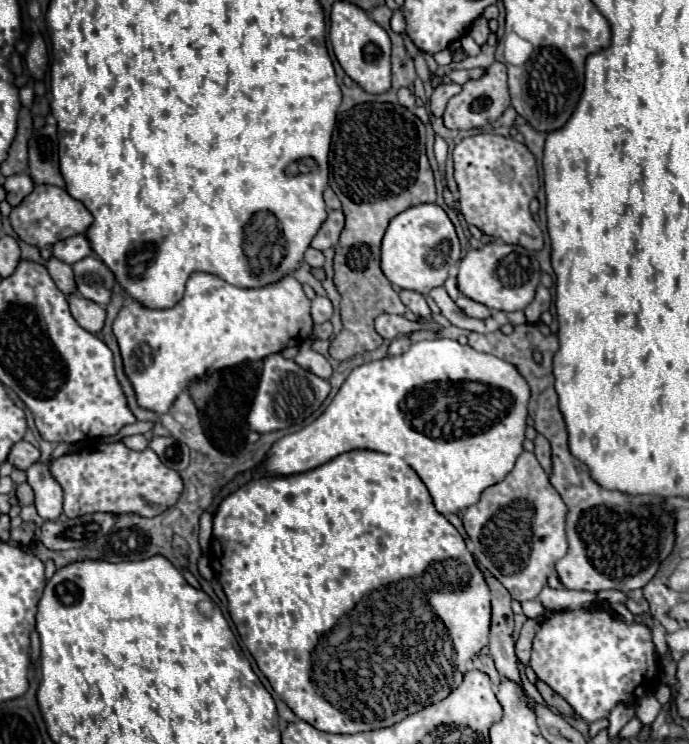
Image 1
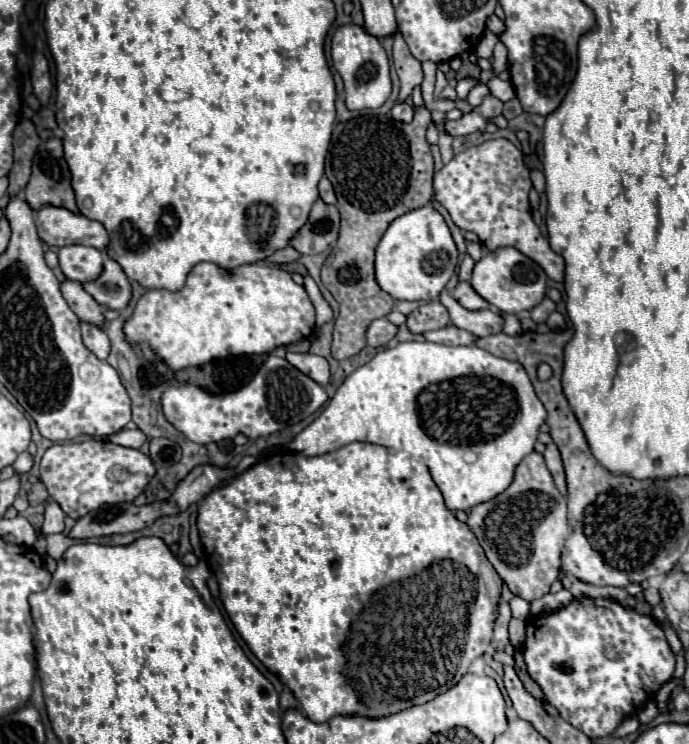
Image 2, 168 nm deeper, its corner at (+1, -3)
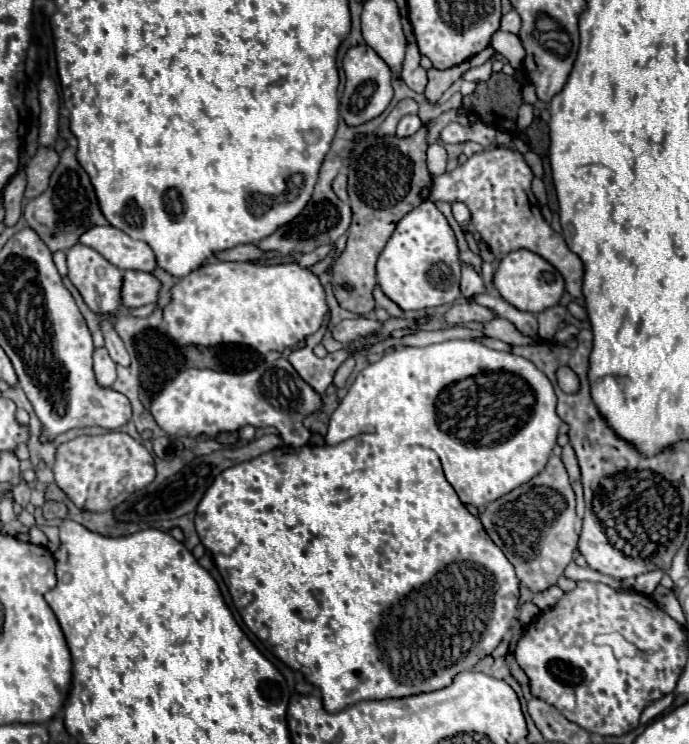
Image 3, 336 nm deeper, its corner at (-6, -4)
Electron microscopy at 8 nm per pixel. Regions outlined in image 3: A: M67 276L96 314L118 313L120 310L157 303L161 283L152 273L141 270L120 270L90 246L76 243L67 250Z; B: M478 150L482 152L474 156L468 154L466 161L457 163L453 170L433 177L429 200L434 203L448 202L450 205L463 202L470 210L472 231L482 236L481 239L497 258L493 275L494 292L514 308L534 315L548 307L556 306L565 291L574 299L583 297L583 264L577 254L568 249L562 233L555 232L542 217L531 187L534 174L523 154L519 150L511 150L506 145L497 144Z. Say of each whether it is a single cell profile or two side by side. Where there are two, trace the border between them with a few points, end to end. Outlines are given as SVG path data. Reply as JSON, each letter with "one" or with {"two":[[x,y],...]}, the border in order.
{"A":{"two":[[124,271],[119,291],[119,304],[122,308]]},"B":{"two":[[497,262],[506,253],[514,249],[529,249],[543,257],[559,273],[565,290]]}}

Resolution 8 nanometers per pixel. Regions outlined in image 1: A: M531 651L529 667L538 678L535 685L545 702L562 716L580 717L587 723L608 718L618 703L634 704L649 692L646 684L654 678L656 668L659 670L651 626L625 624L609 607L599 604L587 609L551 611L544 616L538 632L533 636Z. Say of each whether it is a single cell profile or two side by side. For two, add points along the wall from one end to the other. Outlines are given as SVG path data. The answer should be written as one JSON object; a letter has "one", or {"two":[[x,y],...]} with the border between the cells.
{"A":{"two":[[538,679],[553,689],[572,708],[576,716]]}}

